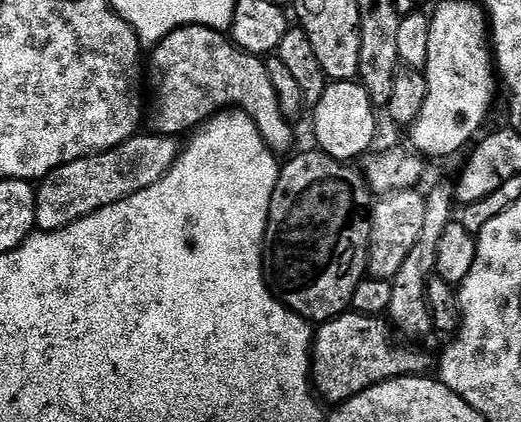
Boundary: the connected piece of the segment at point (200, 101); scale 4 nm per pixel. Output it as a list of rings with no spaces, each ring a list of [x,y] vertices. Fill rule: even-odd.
[[[188,25],[185,27],[179,27],[176,31],[171,31],[167,34],[163,40],[159,43],[154,44],[153,50],[155,51],[151,55],[151,64],[146,64],[145,67],[145,79],[149,84],[149,123],[151,119],[150,130],[156,135],[170,135],[172,137],[182,136],[182,131],[191,133],[196,130],[200,125],[207,122],[208,119],[226,112],[228,109],[238,109],[247,115],[250,119],[254,119],[255,124],[259,127],[259,131],[263,135],[263,142],[270,145],[272,148],[279,149],[279,146],[286,141],[291,135],[292,124],[285,118],[279,108],[279,98],[277,93],[273,89],[273,81],[269,81],[269,73],[267,72],[266,62],[260,56],[251,55],[247,51],[241,51],[235,46],[234,42],[226,34],[223,35],[219,31],[214,31],[214,26],[211,25]]]

